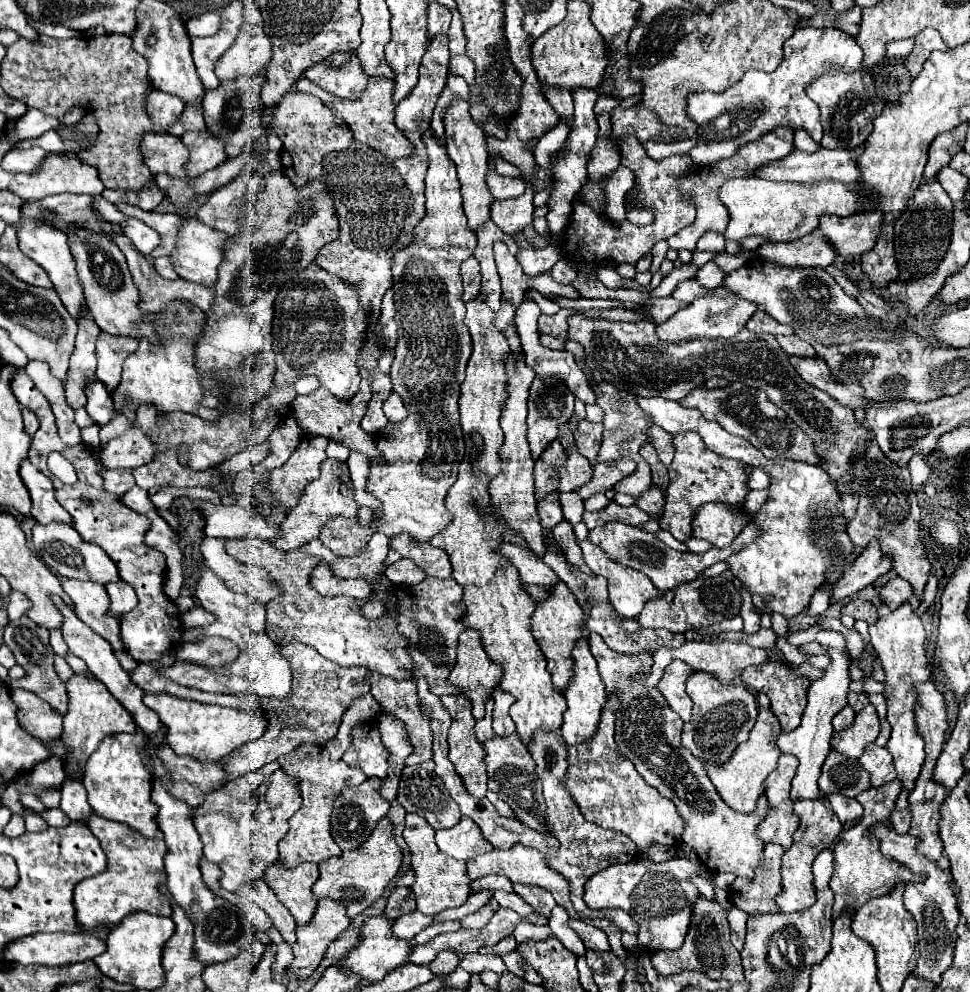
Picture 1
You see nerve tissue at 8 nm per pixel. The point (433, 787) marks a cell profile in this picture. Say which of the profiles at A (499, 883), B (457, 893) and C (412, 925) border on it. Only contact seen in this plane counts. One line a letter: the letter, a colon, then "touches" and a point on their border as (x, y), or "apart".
A: apart
B: touches (424, 819)
C: apart

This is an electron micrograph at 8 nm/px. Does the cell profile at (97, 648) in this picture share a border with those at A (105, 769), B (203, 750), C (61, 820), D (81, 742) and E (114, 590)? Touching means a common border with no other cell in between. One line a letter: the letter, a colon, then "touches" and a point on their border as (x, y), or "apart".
A: touches (147, 733)
B: touches (150, 708)
C: apart
D: touches (115, 697)
E: apart

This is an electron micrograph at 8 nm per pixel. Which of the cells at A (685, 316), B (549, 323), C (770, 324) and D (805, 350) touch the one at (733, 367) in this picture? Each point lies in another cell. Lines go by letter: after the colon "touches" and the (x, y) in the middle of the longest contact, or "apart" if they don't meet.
A: touches (692, 338)
B: touches (567, 323)
C: touches (760, 332)
D: touches (781, 346)

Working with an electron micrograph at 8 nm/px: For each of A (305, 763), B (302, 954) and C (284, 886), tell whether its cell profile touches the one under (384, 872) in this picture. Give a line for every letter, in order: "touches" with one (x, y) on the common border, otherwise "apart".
A: touches (331, 857)
B: touches (339, 901)
C: touches (314, 883)

